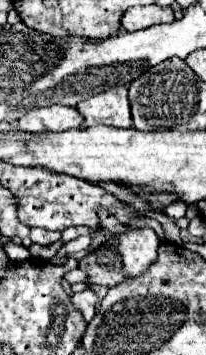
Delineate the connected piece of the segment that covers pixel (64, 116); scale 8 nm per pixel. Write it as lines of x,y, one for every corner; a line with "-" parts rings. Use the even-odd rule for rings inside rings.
69,106
33,108
17,120
17,128
23,132
65,132
71,128
81,128
81,124
83,116
77,108

